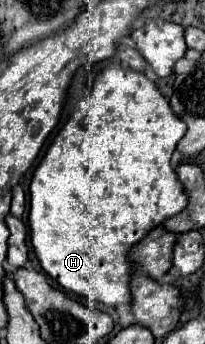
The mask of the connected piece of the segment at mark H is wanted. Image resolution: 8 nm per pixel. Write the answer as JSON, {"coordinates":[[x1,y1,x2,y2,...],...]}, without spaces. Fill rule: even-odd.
{"coordinates":[[109,64,109,66,99,70,99,74,95,76,89,92,85,94,85,98,79,98,75,102,75,108,71,110,69,120,63,124,63,128,57,132,55,140,47,148,43,160,39,162,39,166,33,172,31,186,29,186,29,194,31,194,31,200,29,200,31,244,33,244,35,256,41,262,43,270,53,280,57,280,59,286,63,286,65,290,75,292,75,294,79,294,83,298,99,300,99,302,103,302,107,306,117,306,117,304,129,304,131,302,131,296,129,296,129,272,131,272,131,266,129,266,129,260,127,260,129,248,135,242,139,242,151,228,155,228,163,220,179,214,183,210,183,206,187,204,187,196,185,196,183,184,179,182,177,174,173,172,173,168,169,164,171,156,173,156,173,150,175,150,177,142,183,138,183,134,185,134,185,124,181,122,181,118,177,118,173,114,173,110,169,106,169,100,159,92,157,84,153,80,149,80,143,72,137,72,137,70,131,70,131,68,123,68,119,64]]}

